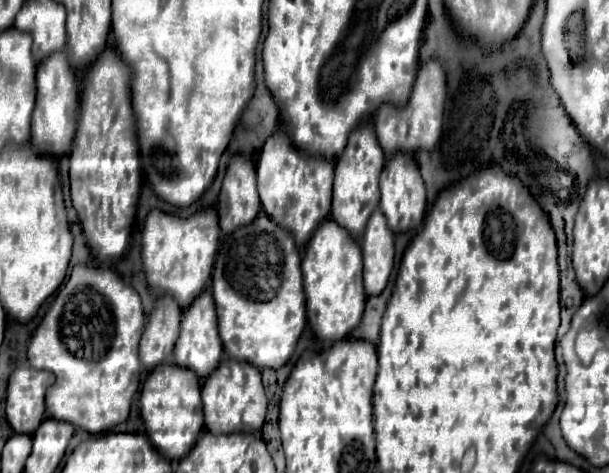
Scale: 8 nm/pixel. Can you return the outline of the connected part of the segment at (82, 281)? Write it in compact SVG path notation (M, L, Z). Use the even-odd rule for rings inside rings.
M76 265L66 287L68 293L56 295L44 321L38 325L28 347L28 361L34 369L52 371L56 375L56 383L46 395L46 415L96 435L128 419L132 397L140 385L138 339L144 329L144 311L140 295L110 269Z

